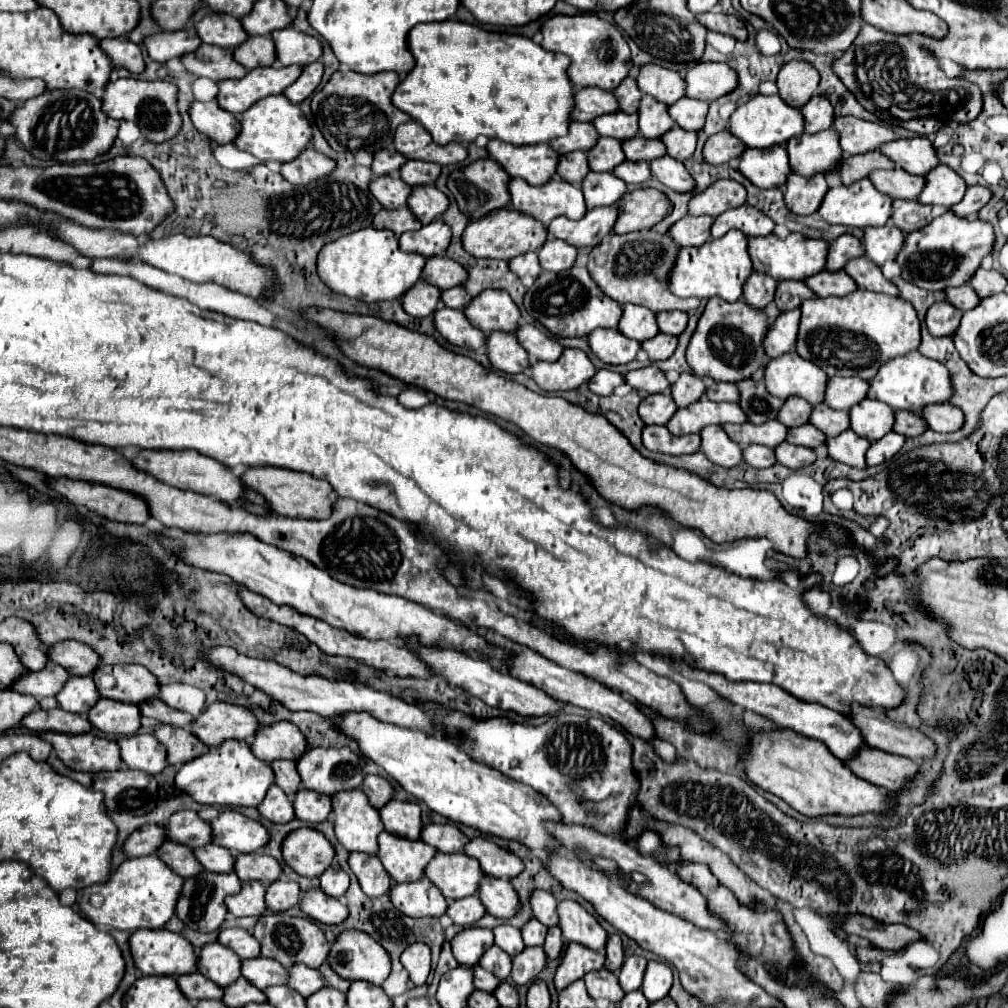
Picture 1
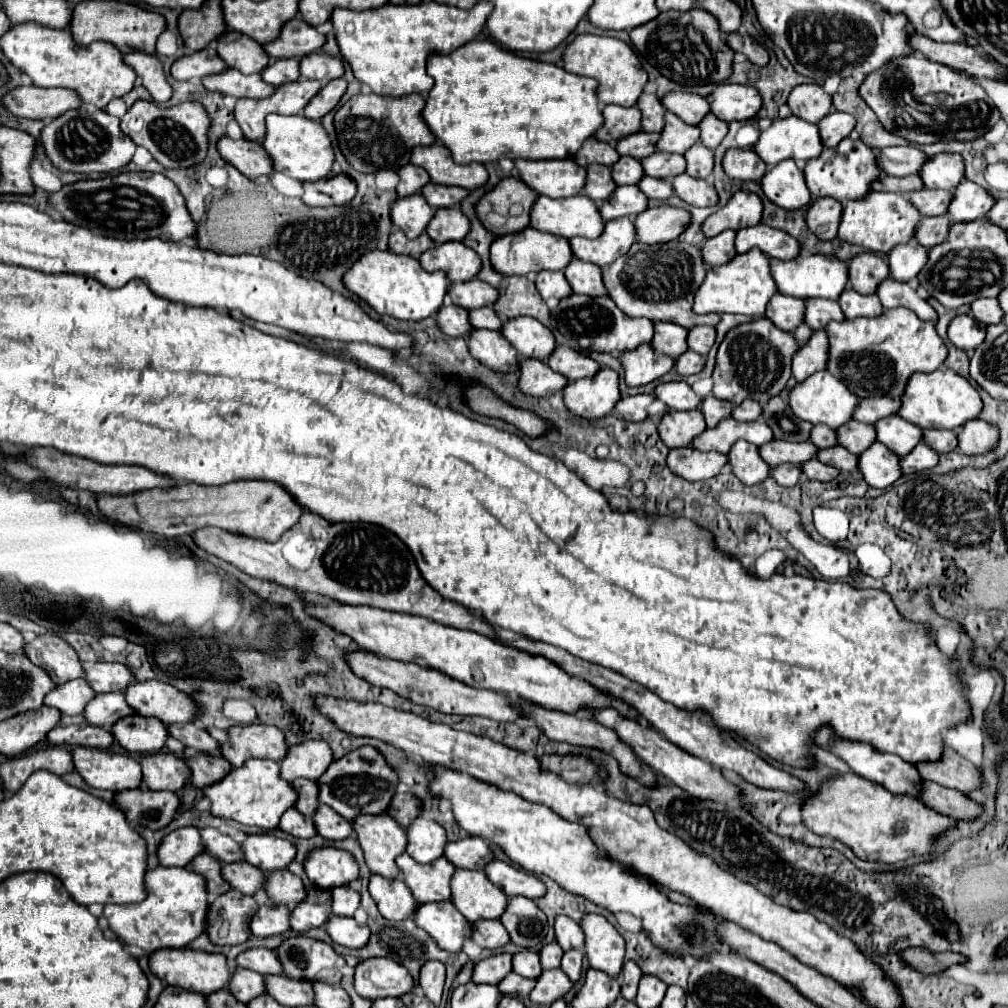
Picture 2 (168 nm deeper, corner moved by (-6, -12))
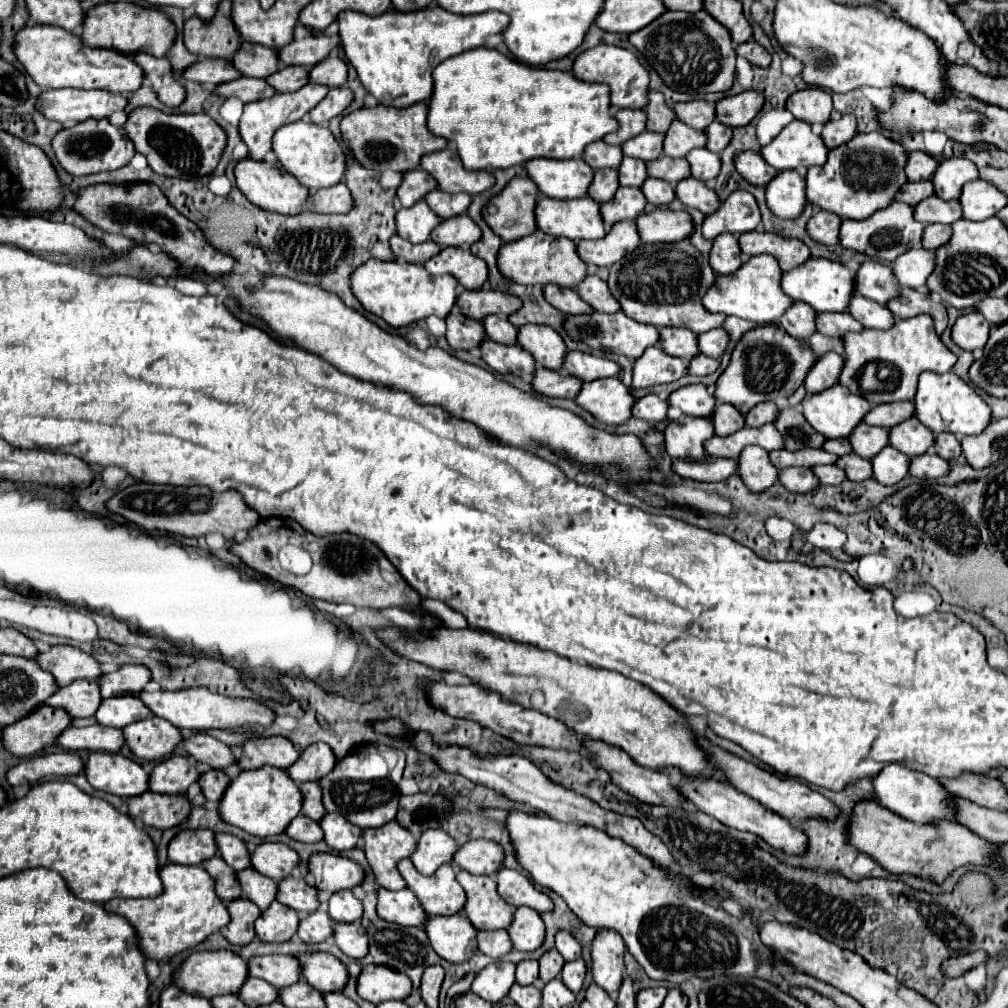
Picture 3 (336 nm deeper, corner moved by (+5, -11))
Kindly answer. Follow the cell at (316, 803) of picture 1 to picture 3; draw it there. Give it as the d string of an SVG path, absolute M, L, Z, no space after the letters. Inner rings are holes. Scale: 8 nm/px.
M324 814L324 818L320 820L320 828L324 830L324 842L334 850L350 850L360 842L362 828L350 824L340 814Z

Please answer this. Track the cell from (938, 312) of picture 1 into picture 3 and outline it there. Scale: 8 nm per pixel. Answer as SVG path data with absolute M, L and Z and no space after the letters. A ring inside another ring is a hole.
M966 312L958 316L958 320L952 326L952 342L960 346L962 350L976 350L982 348L988 340L990 322L984 322L984 316L980 312Z

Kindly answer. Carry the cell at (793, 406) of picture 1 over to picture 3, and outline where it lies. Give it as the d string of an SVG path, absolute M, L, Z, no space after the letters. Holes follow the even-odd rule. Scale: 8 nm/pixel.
M830 438L830 440L824 442L822 450L830 452L830 454L838 454L838 456L844 456L844 454L850 454L852 452L852 448L850 448L850 444L848 444L846 438L836 438L836 440Z

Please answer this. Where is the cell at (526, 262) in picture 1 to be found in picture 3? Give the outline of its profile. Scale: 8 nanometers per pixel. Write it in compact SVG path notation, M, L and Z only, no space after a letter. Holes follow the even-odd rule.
M544 286L544 298L548 298L548 302L558 308L564 314L590 314L592 308L580 300L580 296L574 290L564 290L560 286Z

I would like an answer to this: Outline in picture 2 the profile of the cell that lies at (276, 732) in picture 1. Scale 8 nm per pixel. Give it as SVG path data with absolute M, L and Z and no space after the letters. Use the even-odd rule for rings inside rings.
M305 741L289 747L287 759L281 763L281 775L289 783L301 777L317 781L333 761L333 751L325 741Z

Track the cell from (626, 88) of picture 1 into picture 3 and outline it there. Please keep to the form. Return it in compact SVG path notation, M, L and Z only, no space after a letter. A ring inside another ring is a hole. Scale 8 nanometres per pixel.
M648 92L648 106L644 108L644 112L648 116L646 130L650 132L666 132L670 122L676 118L660 92Z

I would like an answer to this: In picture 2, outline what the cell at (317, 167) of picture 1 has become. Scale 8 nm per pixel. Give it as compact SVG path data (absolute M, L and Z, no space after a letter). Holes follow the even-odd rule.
M331 175L321 179L319 183L305 183L303 185L303 203L311 207L331 207L331 205L347 205L357 195L357 185L347 175Z

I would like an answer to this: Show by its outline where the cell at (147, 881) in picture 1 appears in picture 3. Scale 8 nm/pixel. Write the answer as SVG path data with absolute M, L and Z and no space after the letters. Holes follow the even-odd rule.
M166 864L160 868L160 880L164 892L156 898L114 898L104 904L108 912L120 914L130 922L140 938L140 950L146 958L156 962L200 944L208 934L218 932L224 924L228 924L228 910L214 894L214 880L202 866Z

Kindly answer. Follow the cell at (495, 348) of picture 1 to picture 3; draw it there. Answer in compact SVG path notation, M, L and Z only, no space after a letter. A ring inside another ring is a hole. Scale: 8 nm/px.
M536 368L532 388L536 394L550 398L574 398L580 392L582 382L576 376L560 374L548 368Z

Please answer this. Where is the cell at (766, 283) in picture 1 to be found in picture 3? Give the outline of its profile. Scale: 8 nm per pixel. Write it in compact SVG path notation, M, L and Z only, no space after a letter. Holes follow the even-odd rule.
M796 300L784 312L784 318L780 318L778 326L784 328L792 338L804 340L816 330L814 328L814 316L816 316L816 312L812 310L812 306L808 306L806 302L798 302Z

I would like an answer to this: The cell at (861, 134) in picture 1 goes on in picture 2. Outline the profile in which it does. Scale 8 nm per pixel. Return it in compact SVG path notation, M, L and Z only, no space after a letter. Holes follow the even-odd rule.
M907 145L907 147L887 147L879 149L879 165L887 175L895 177L907 177L917 175L921 167L927 163L929 155L925 155L921 149Z

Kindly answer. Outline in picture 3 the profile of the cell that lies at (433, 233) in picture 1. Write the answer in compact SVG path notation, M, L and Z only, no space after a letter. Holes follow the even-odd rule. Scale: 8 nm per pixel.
M460 246L440 250L424 264L424 268L430 274L450 274L468 290L478 290L488 278L486 262Z

